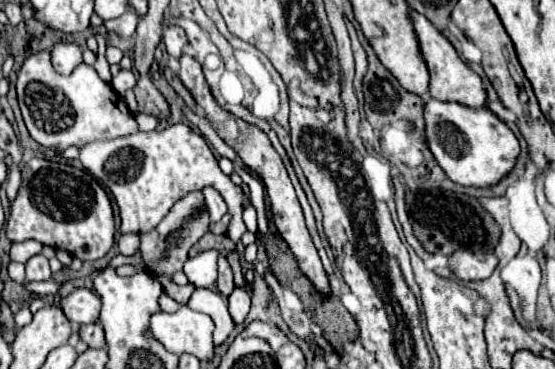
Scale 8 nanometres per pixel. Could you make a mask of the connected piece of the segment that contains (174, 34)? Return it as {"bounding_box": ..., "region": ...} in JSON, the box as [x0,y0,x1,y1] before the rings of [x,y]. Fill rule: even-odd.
{"bounding_box":[163,24,187,58],"region":[[[167,24],[167,26],[163,28],[163,42],[165,42],[165,48],[167,48],[169,56],[179,58],[179,56],[183,54],[183,46],[187,44],[185,30],[183,30],[183,28],[179,28],[179,26]]]}

